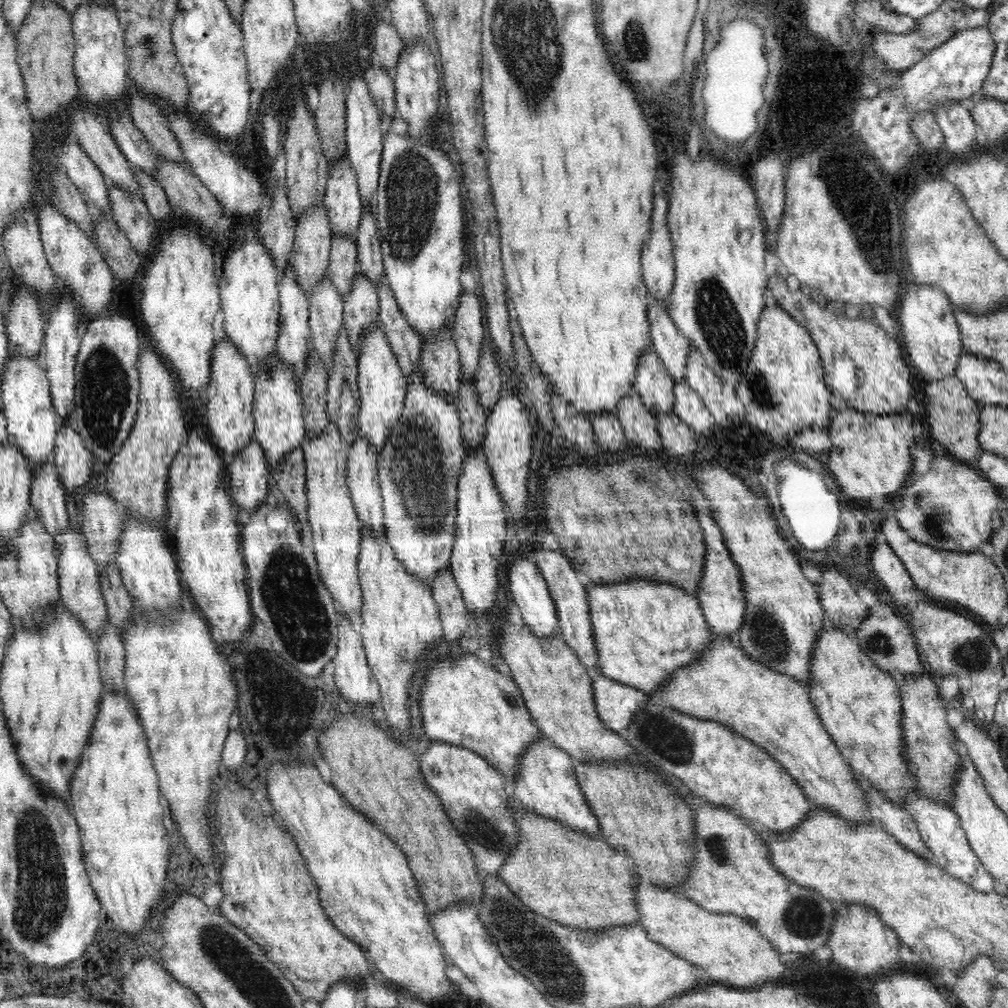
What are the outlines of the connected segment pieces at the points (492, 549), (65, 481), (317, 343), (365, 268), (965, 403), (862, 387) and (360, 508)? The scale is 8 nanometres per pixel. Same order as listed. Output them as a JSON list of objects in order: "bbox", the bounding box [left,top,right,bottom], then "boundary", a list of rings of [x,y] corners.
[{"bbox":[451,447,510,615],"boundary":[[[478,447],[475,451],[467,451],[461,467],[457,484],[458,516],[455,518],[451,571],[469,611],[475,611],[477,615],[486,614],[496,606],[498,558],[502,556],[502,542],[505,541],[505,547],[509,545],[507,529],[510,523],[504,515],[505,504],[492,479],[484,449]]]},{"bbox":[53,422,94,493],"boundary":[[[69,422],[59,423],[53,461],[66,493],[74,493],[88,483],[94,474],[94,458],[82,435]]]},{"bbox":[309,275,343,372],"boundary":[[[326,275],[309,296],[309,325],[314,351],[330,372],[338,333],[343,325],[343,302],[336,286]]]},{"bbox":[357,206,385,288],"boundary":[[[363,206],[362,216],[357,230],[357,259],[360,262],[361,274],[366,275],[377,288],[381,276],[385,274],[381,237],[378,235],[376,216]]]},{"bbox":[924,375,983,466],"boundary":[[[955,375],[928,382],[924,388],[924,398],[928,428],[930,436],[936,440],[936,446],[954,460],[970,466],[976,465],[977,456],[983,451],[978,440],[981,404],[970,398],[966,388]]]},{"bbox":[767,271,915,416],"boundary":[[[783,271],[770,276],[767,287],[771,289],[777,304],[792,318],[796,319],[800,325],[808,329],[822,358],[826,385],[832,394],[840,394],[846,406],[860,412],[884,416],[884,413],[901,413],[902,411],[905,413],[908,411],[908,403],[915,398],[914,380],[910,374],[910,366],[899,339],[888,333],[872,317],[859,315],[854,320],[850,320],[840,310],[837,310],[834,316],[834,312],[827,310],[824,303],[812,297],[806,289],[790,290],[786,285],[786,274]]]},{"bbox":[347,438,385,537],"boundary":[[[358,438],[347,452],[347,485],[361,524],[370,525],[376,537],[385,537],[383,498],[374,445]]]}]

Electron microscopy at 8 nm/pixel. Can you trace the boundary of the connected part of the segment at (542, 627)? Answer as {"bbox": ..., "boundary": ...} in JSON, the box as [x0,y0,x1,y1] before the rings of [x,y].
{"bbox":[508,555,559,638],"boundary":[[[519,555],[512,560],[508,570],[508,582],[510,594],[516,602],[524,622],[532,629],[532,633],[538,638],[559,634],[558,613],[543,574],[532,560]]]}

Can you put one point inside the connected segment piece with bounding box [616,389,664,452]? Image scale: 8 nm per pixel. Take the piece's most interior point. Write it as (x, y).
(641, 428)

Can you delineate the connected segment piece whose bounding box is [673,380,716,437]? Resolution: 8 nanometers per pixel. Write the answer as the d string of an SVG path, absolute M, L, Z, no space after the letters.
M688 380L674 384L673 413L679 416L698 437L712 436L716 425L715 418L703 404L702 398L699 398L689 386Z

